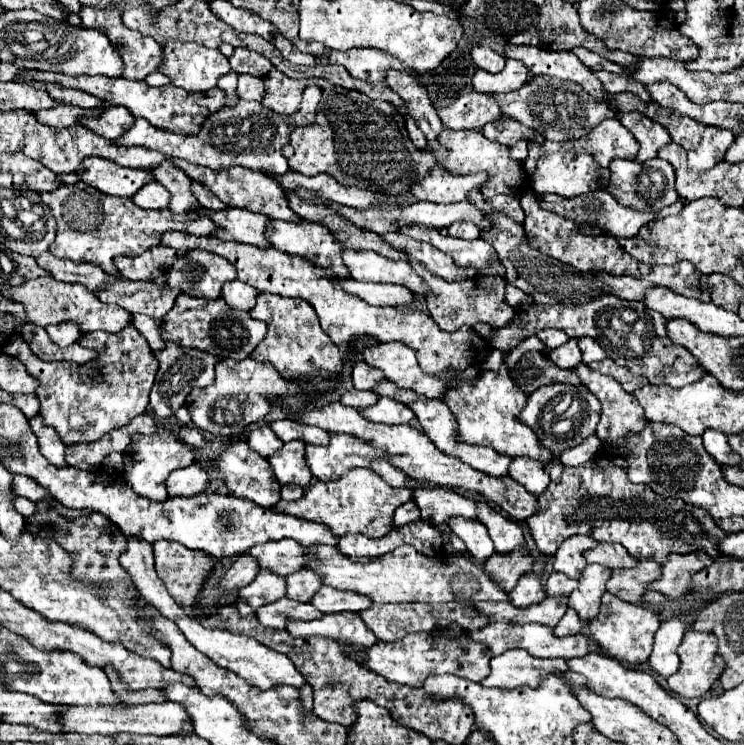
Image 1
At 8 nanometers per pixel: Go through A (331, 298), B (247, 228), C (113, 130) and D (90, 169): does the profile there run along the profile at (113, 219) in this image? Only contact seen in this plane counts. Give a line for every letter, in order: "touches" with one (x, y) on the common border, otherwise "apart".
A: touches (183, 232)
B: touches (209, 218)
C: apart
D: touches (103, 192)

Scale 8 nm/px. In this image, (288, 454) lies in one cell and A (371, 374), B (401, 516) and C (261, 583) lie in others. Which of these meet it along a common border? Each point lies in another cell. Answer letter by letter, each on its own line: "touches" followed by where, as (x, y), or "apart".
A: apart
B: apart
C: apart

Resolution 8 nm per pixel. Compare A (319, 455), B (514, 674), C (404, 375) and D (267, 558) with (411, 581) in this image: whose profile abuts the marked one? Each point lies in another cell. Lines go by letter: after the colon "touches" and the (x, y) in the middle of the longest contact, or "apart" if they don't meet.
A: apart
B: apart
C: apart
D: touches (307, 556)

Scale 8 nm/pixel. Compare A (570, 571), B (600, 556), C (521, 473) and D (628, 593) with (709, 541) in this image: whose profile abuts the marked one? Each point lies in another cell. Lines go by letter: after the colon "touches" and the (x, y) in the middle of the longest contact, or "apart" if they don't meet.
A: touches (572, 536)
B: touches (619, 544)
C: touches (545, 489)
D: touches (649, 559)

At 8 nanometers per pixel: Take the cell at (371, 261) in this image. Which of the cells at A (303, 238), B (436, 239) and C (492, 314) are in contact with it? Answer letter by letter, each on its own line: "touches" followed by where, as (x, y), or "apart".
A: touches (345, 264)
B: apart
C: touches (419, 275)

